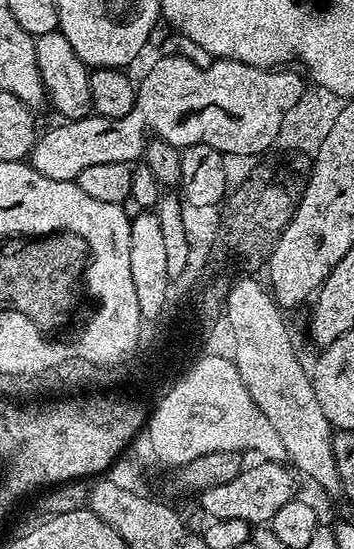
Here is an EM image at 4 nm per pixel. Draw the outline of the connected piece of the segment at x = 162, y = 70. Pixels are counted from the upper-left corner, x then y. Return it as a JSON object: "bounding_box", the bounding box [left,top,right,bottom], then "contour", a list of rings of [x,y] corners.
{"bounding_box":[29,55,305,182],"contour":[[[180,55],[157,58],[143,83],[138,83],[135,107],[129,116],[106,118],[92,112],[85,118],[60,121],[60,126],[36,137],[29,165],[41,176],[49,176],[49,180],[74,182],[81,171],[96,164],[138,163],[149,135],[180,148],[209,144],[224,156],[263,156],[276,145],[285,114],[305,91],[304,75],[298,69],[291,70],[295,68],[250,66],[228,58],[211,60],[203,66]]]}

